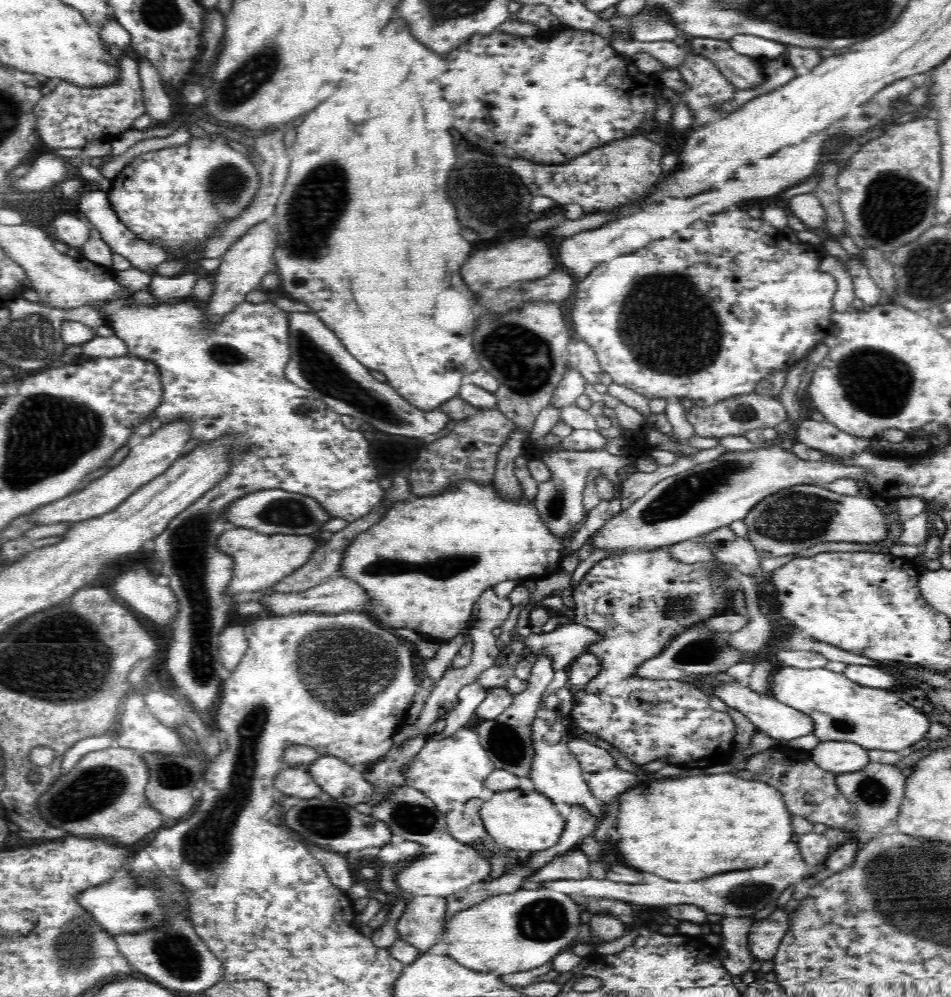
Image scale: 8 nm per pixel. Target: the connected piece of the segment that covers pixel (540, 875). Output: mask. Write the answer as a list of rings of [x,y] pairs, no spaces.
[[[578,848],[567,852],[564,856],[554,858],[552,862],[534,871],[532,875],[528,876],[527,880],[530,882],[546,882],[551,880],[580,880],[581,878],[588,878],[588,856]]]

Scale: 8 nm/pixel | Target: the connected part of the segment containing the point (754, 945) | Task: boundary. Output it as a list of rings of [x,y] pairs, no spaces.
[[[776,910],[767,918],[753,923],[748,934],[748,947],[754,955],[754,960],[773,960],[784,935],[788,932],[789,916],[784,910]]]

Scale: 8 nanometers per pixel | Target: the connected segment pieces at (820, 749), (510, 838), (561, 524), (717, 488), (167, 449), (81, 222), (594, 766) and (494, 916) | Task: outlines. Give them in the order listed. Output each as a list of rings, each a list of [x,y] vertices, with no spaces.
[[[821,742],[811,751],[812,762],[830,772],[849,773],[863,769],[868,762],[868,750],[852,742]]]
[[[526,786],[494,793],[491,799],[484,801],[480,816],[496,844],[502,844],[521,854],[534,854],[554,846],[560,840],[566,820],[552,799],[529,791]]]
[[[551,432],[546,434],[543,444],[547,444],[551,448],[541,458],[550,469],[551,477],[544,482],[538,483],[534,506],[538,509],[540,517],[542,517],[546,526],[551,529],[552,533],[560,535],[562,538],[568,538],[574,531],[580,528],[587,514],[587,511],[584,509],[582,494],[586,490],[586,484],[588,484],[588,472],[592,468],[597,468],[603,471],[603,474],[609,479],[616,478],[618,470],[624,468],[624,466],[629,466],[629,464],[635,461],[636,456],[629,451],[626,454],[613,455],[607,450],[579,451],[562,449],[560,447],[562,437]]]
[[[777,440],[770,448],[756,448],[752,452],[727,451],[718,460],[704,462],[692,470],[657,482],[642,498],[610,518],[590,539],[594,548],[618,550],[620,554],[697,540],[712,530],[743,521],[756,504],[777,490],[799,484],[821,486],[837,478],[858,480],[866,471],[861,466],[846,466],[817,457],[807,461],[800,459],[793,452],[782,449]]]
[[[174,419],[172,422],[163,424],[147,437],[135,439],[120,464],[110,467],[110,470],[103,476],[92,480],[80,491],[40,506],[39,509],[28,513],[26,518],[36,526],[48,526],[65,522],[80,523],[114,510],[140,486],[148,484],[153,478],[168,470],[168,467],[172,466],[172,463],[185,453],[186,442],[190,440],[190,434],[192,434],[192,425],[188,419]]]
[[[64,212],[54,219],[54,238],[70,248],[82,250],[90,240],[90,224],[76,212]]]
[[[573,735],[567,746],[585,773],[610,770],[610,768],[616,766],[616,760],[614,760],[611,752],[596,746],[596,744],[590,744],[590,742],[580,739],[578,736]]]
[[[520,888],[512,894],[492,896],[451,916],[442,941],[447,946],[447,955],[462,966],[502,976],[550,962],[578,936],[584,920],[569,895],[544,888]]]

